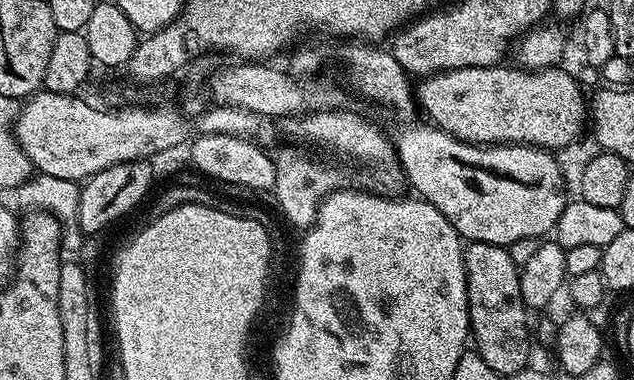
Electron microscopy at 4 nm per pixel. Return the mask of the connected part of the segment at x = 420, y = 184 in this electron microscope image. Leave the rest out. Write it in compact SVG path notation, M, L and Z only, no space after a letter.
M431 123L423 124L424 125L404 125L397 133L394 133L396 154L400 160L401 167L404 169L404 176L410 182L411 192L419 197L421 201L428 201L434 207L438 207L438 211L442 211L442 215L446 215L446 219L450 219L454 231L458 231L465 242L481 241L486 244L496 244L507 247L514 244L518 239L526 239L527 237L540 239L555 230L558 219L562 215L566 204L566 196L564 197L564 173L560 170L559 163L552 158L555 156L553 156L549 150L541 149L535 145L517 145L515 143L471 145L469 141L460 141L454 135L442 131L437 125Z

